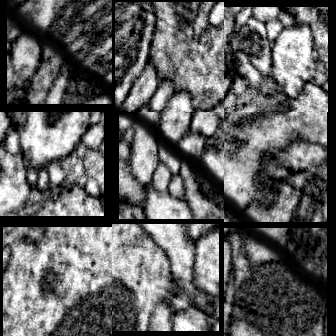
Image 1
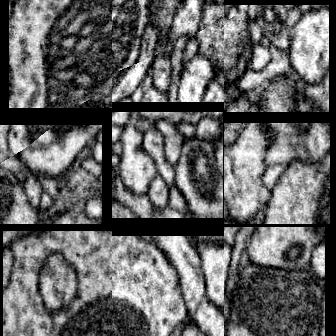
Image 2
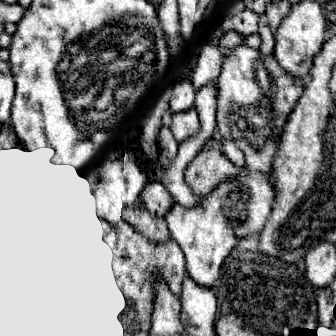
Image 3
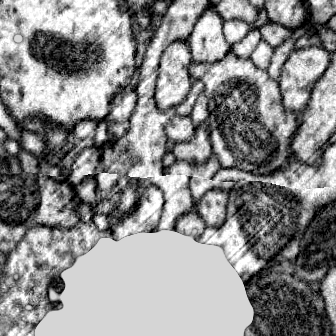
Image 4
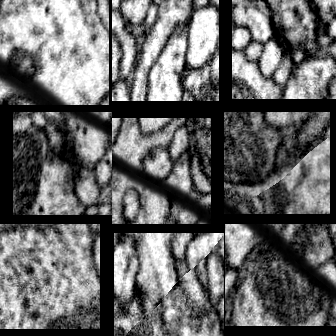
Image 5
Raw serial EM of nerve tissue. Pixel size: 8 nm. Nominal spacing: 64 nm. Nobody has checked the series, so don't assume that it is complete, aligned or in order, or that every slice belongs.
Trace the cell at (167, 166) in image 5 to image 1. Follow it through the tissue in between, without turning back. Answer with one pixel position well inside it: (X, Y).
(205, 121)

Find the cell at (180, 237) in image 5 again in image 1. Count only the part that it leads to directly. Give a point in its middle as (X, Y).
(162, 176)

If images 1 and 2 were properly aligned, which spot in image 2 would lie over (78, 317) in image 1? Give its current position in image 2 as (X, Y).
(83, 322)

